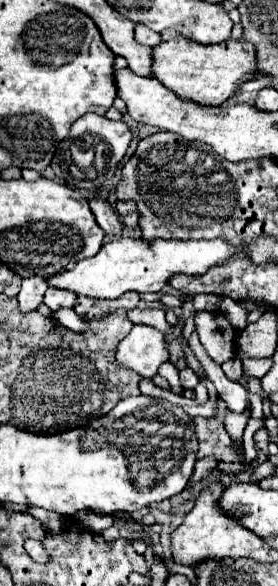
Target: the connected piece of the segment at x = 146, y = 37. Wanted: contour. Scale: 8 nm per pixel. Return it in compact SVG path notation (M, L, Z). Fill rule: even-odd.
M141 24L137 26L135 36L137 36L137 40L139 40L141 44L145 44L145 46L157 46L157 44L161 44L161 34L159 34L159 32L153 32L153 30L149 30L149 28L141 26Z

